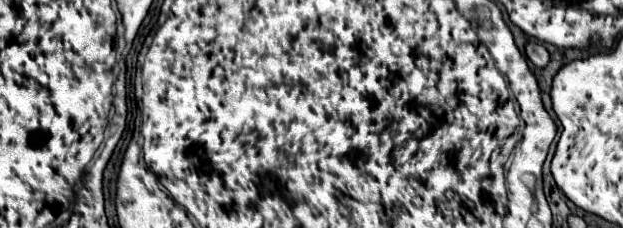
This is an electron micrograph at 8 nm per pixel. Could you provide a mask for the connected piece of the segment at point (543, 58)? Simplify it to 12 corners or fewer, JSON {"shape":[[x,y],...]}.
{"shape":[[537,41],[525,45],[529,61],[545,67],[549,51]]}

